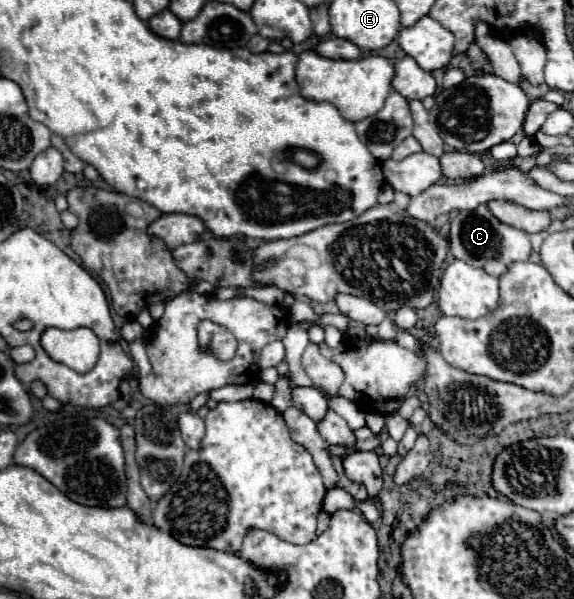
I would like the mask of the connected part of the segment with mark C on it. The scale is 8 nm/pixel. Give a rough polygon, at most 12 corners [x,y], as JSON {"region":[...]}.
{"region":[[486,205],[452,217],[456,259],[494,277],[532,253]]}

